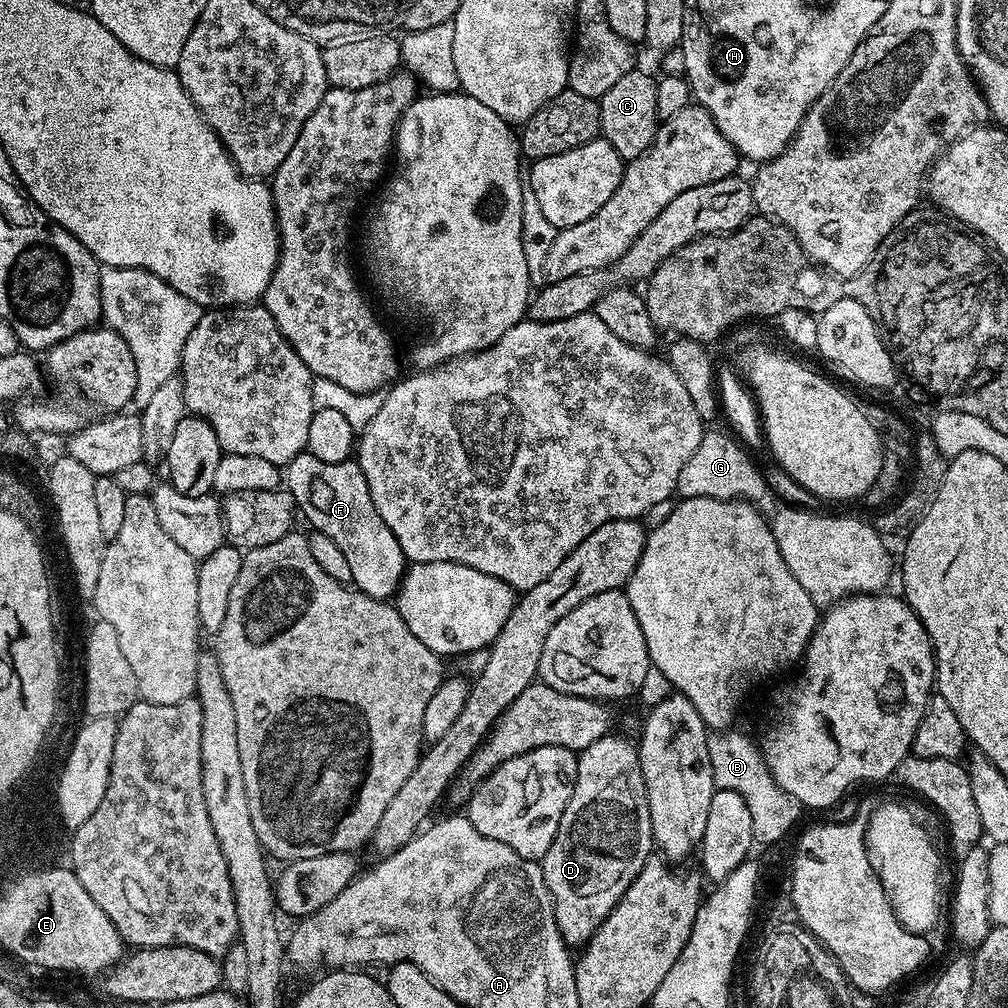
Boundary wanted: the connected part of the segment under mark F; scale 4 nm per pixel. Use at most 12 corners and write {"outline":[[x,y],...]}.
{"outline":[[359,463],[286,465],[286,490],[338,542],[356,591],[391,601],[404,551]]}

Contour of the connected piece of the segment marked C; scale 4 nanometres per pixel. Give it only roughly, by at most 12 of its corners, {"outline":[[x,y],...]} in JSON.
{"outline":[[626,74],[598,101],[603,139],[625,162],[662,123],[657,81]]}

